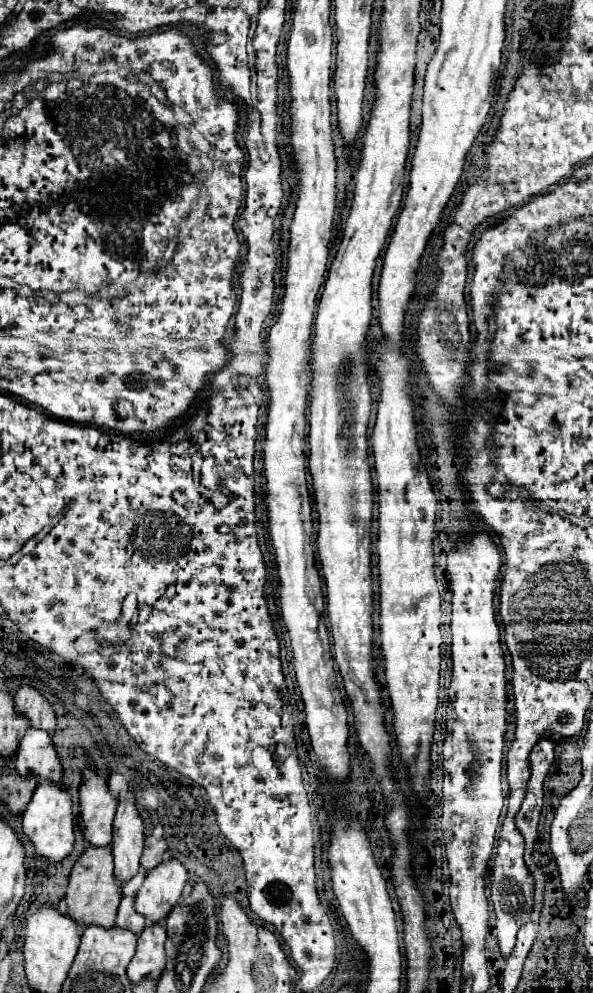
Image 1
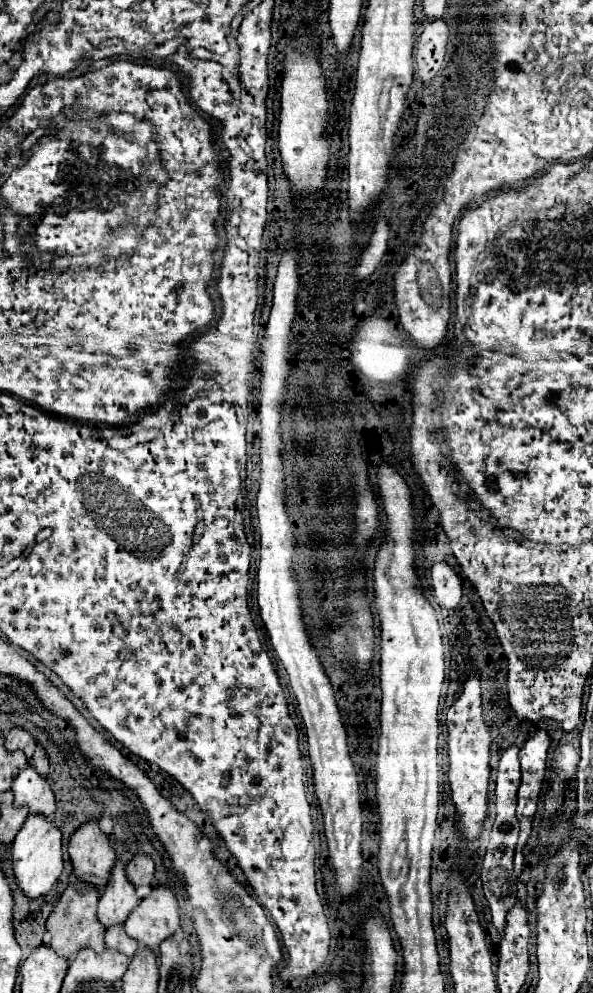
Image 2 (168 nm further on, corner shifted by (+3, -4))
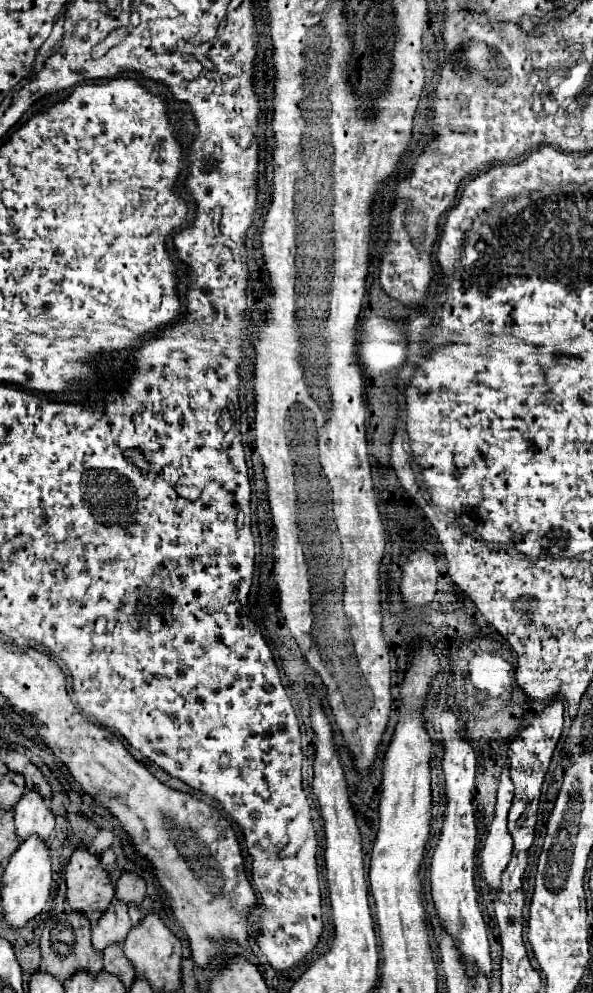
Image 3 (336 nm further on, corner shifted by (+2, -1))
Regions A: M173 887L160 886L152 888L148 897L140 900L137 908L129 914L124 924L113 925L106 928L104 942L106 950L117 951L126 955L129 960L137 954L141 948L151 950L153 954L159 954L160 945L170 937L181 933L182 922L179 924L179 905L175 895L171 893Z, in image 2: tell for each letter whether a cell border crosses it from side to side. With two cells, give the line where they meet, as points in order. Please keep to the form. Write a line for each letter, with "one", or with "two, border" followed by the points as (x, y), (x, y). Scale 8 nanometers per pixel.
A: two, border (124, 924), (125, 932), (142, 947)

